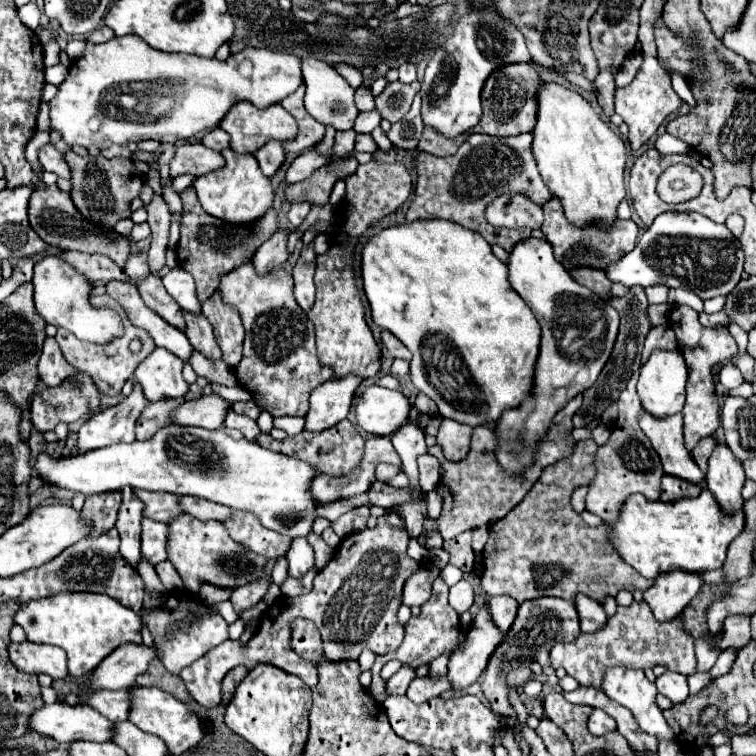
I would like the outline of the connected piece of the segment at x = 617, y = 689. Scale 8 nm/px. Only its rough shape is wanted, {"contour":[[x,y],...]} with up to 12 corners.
{"contour":[[611,668],[601,690],[639,728],[673,740],[643,670]]}

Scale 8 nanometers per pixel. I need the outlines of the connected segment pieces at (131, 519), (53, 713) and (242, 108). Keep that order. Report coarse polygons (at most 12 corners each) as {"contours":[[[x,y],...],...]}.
{"contours":[[[131,488],[123,502],[115,528],[121,556],[131,568],[141,560],[141,500]],[[61,700],[29,716],[29,730],[67,744],[111,740],[111,726],[87,704]],[[235,102],[221,120],[235,152],[297,134],[281,104]]]}

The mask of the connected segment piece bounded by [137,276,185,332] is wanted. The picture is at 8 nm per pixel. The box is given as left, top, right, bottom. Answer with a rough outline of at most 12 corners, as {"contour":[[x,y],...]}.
{"contour":[[157,276],[137,288],[165,322],[185,332],[183,312]]}

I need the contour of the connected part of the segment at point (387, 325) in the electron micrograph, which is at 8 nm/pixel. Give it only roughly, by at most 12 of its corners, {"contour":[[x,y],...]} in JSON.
{"contour":[[479,232],[361,250],[373,322],[443,418],[531,392],[541,328]]}

